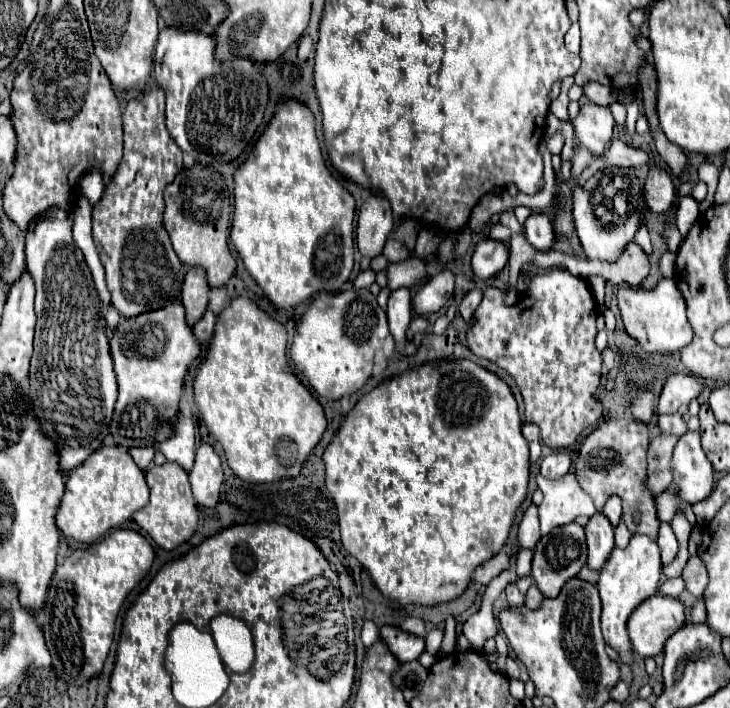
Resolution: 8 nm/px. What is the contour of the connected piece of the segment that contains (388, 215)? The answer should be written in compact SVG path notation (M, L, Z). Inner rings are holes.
M371 194L359 210L357 246L365 256L379 256L387 236L393 230L391 204L379 194Z

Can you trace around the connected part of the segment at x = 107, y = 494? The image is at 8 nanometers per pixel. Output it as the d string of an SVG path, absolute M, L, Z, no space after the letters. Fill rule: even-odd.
M101 446L79 468L69 472L65 494L57 512L57 526L67 540L95 542L107 530L121 526L131 514L149 500L145 472L133 462L131 454L119 446Z

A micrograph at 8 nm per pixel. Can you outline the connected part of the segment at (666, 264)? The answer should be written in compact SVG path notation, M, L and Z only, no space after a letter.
M666 250L659 259L659 269L664 277L673 278L675 275L676 253Z

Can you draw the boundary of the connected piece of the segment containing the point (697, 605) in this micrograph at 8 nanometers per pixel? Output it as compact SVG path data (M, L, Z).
M697 598L697 600L693 602L693 606L691 606L691 610L689 610L689 618L687 618L687 620L705 624L705 606L703 606L703 600L701 600L701 598Z

